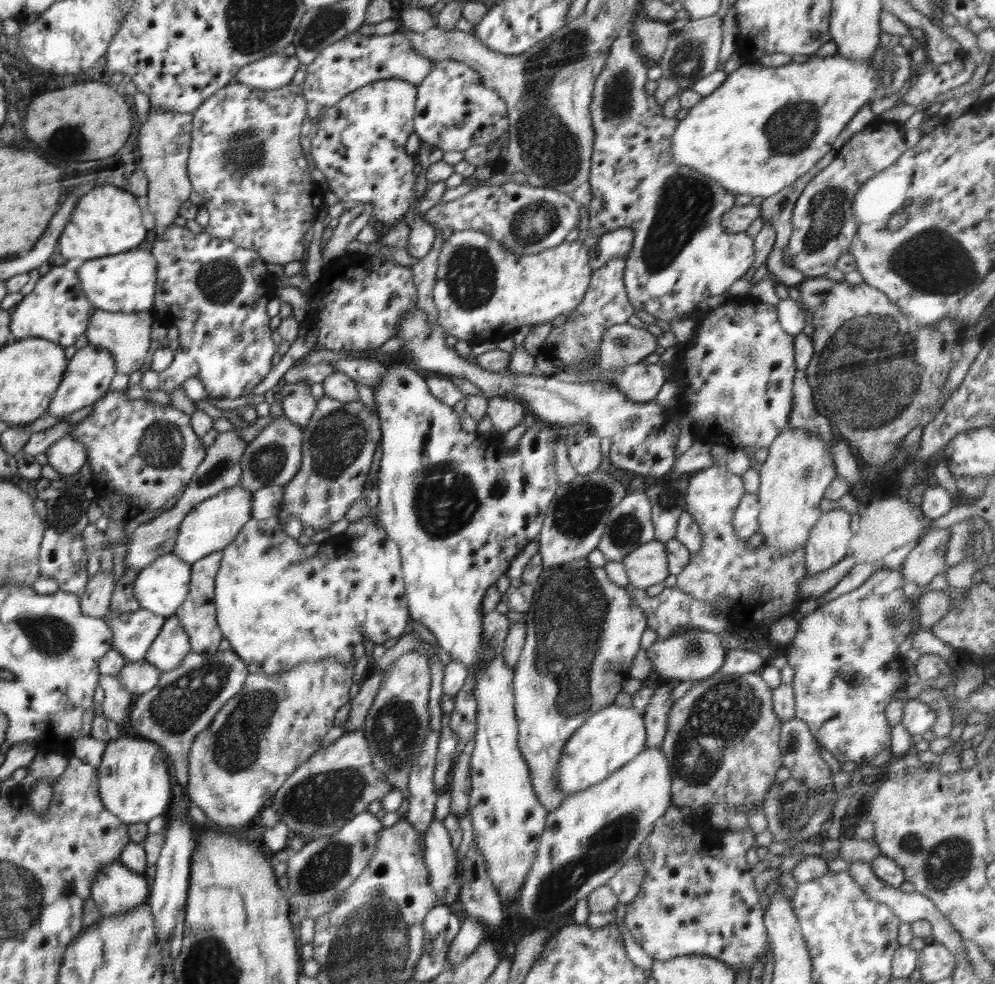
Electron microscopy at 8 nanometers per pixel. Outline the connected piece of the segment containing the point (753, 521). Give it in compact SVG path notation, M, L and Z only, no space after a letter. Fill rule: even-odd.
M746 493L731 520L734 535L740 541L748 542L752 535L759 532L760 510L757 494Z

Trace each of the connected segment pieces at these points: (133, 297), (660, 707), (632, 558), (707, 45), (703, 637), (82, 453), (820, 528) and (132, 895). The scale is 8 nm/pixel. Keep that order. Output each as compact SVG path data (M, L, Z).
M136 248L130 252L104 256L74 264L80 284L87 294L88 300L96 309L108 312L140 312L153 308L154 293L156 292L157 262L150 250Z
M670 683L655 688L655 693L643 712L643 721L647 732L646 747L660 749L666 734L668 713L670 713L670 693L673 686Z
M652 540L628 553L621 562L629 584L646 590L648 586L666 580L669 575L666 550L664 543Z
M724 11L718 12L715 16L702 18L696 21L688 21L688 24L681 30L674 31L667 52L662 56L660 69L662 76L673 80L680 87L680 91L689 89L700 78L708 76L718 68L719 53L722 43L722 19Z
M692 628L680 630L672 635L658 637L656 641L645 650L648 652L651 668L666 680L699 681L708 679L716 674L722 667L727 650L722 646L718 634L710 631Z
M66 436L60 438L46 449L48 466L54 468L60 476L78 473L86 462L86 450L82 442Z
M835 509L818 518L803 549L808 575L820 574L840 562L848 553L852 538L851 515L844 509Z
M116 860L96 874L91 898L102 916L122 916L147 902L150 889L145 874L135 873Z

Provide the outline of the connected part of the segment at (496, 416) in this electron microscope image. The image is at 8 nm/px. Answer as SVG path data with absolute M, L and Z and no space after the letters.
M494 397L489 399L487 415L495 430L506 433L522 422L526 410L519 398Z

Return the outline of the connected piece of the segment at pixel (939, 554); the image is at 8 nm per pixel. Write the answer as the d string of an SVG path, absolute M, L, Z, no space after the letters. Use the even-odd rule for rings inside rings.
M949 528L931 530L906 556L902 567L904 582L927 585L936 574L946 570L946 552L951 539Z

